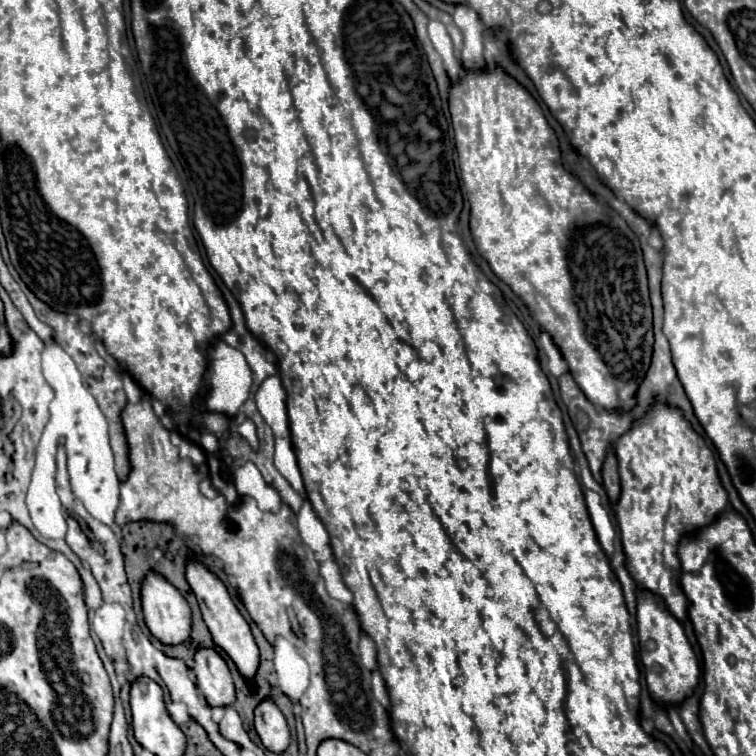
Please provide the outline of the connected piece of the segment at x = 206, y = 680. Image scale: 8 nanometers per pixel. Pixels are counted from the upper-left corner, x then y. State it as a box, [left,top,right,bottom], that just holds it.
[194,648,234,706]

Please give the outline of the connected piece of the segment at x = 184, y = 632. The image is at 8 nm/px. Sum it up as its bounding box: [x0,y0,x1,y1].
[142,570,190,644]

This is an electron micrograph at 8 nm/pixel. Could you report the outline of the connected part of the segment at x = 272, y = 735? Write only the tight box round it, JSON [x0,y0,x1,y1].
[254,696,290,752]

